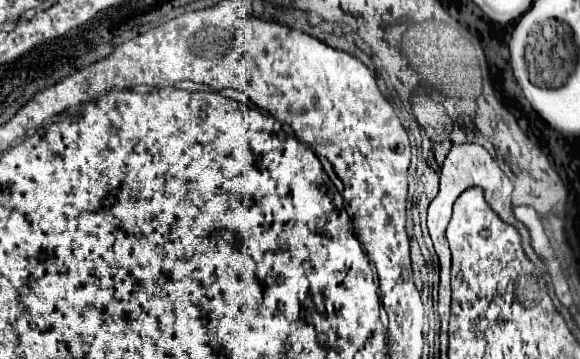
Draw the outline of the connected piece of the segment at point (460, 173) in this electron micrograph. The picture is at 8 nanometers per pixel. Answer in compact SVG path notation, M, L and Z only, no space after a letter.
M453 144L453 148L449 150L447 158L445 158L445 164L441 168L441 182L439 182L439 194L435 196L435 200L431 202L429 206L429 216L427 216L427 228L429 228L429 234L431 234L431 240L433 240L433 246L435 246L435 252L439 256L439 264L441 264L441 282L439 282L439 316L441 316L441 330L447 328L447 322L449 322L449 314L451 314L451 308L449 308L449 302L451 302L451 288L449 288L449 266L451 266L451 252L449 252L449 246L447 246L447 238L445 238L445 228L452 216L452 207L457 200L457 196L471 188L471 186L481 186L485 190L485 200L487 204L499 214L501 220L513 224L519 232L521 232L521 238L523 238L523 248L525 248L525 254L535 260L535 252L533 252L533 246L531 246L531 238L529 238L529 232L527 228L513 216L513 206L511 206L511 192L513 192L513 184L511 180L507 178L507 174L497 166L497 162L493 160L493 156L481 146L481 144Z

